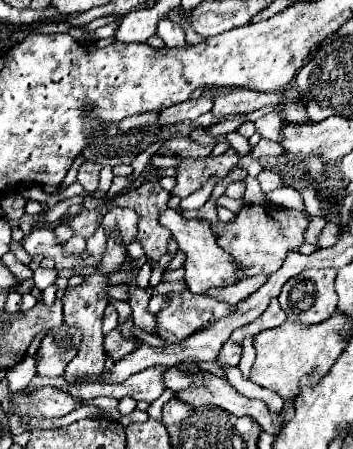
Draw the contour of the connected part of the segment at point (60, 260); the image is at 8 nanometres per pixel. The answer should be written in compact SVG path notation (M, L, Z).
M36 227L32 229L30 235L24 237L22 247L28 251L28 255L36 257L36 255L44 255L56 261L56 269L72 269L76 263L84 261L90 257L88 251L80 253L80 255L66 255L64 245L58 241L58 237L54 235L52 229L48 227Z

